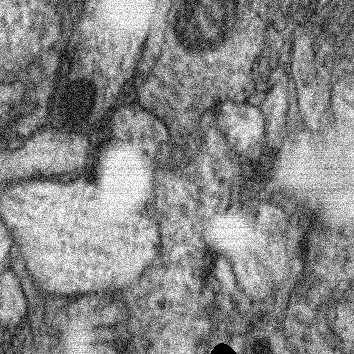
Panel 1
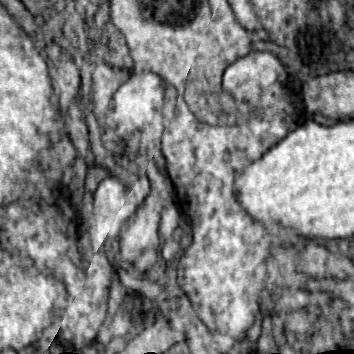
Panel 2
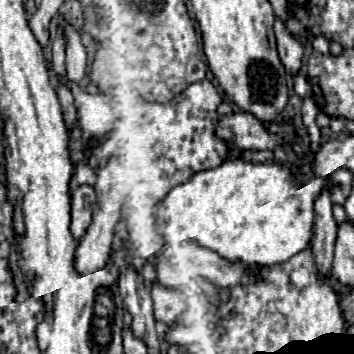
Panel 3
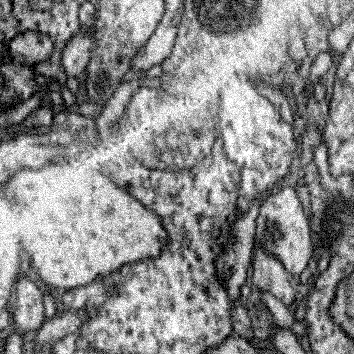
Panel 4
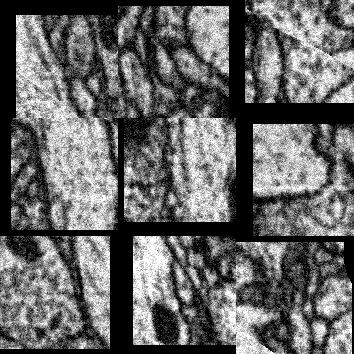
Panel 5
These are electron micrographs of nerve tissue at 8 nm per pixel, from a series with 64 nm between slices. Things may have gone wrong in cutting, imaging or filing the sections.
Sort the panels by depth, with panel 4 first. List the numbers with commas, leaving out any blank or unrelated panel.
4, 2, 1, 3, 5

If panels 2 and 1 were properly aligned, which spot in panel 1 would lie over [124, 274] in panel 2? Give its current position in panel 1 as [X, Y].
[270, 324]

